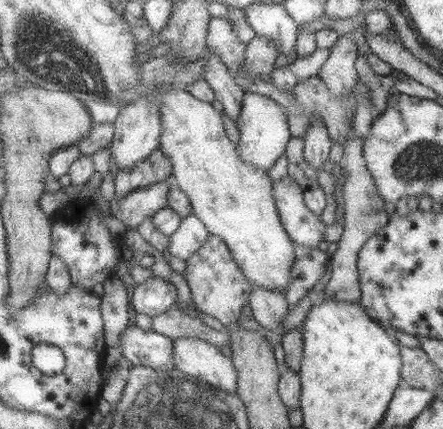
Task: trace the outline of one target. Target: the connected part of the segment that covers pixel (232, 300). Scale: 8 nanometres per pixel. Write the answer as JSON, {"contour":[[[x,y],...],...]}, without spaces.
{"contour":[[[210,234],[204,246],[186,261],[186,269],[182,275],[191,289],[194,305],[223,325],[230,327],[236,324],[244,305],[251,304],[255,284],[244,274],[228,244],[218,235]]]}

